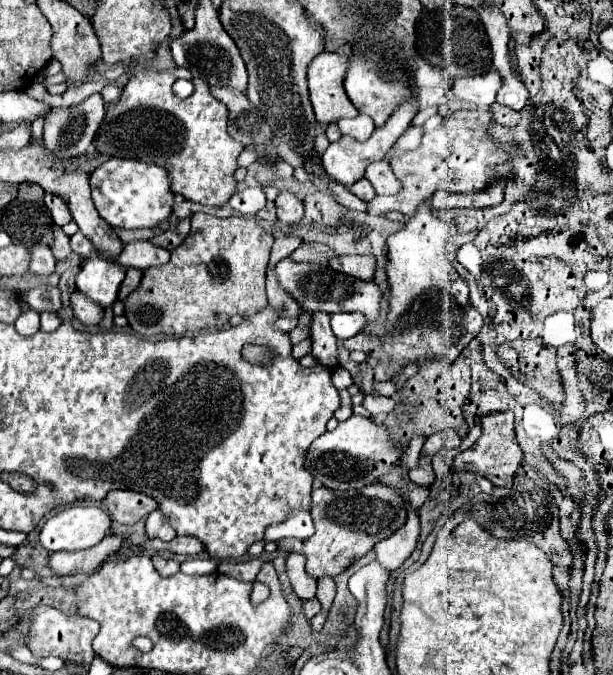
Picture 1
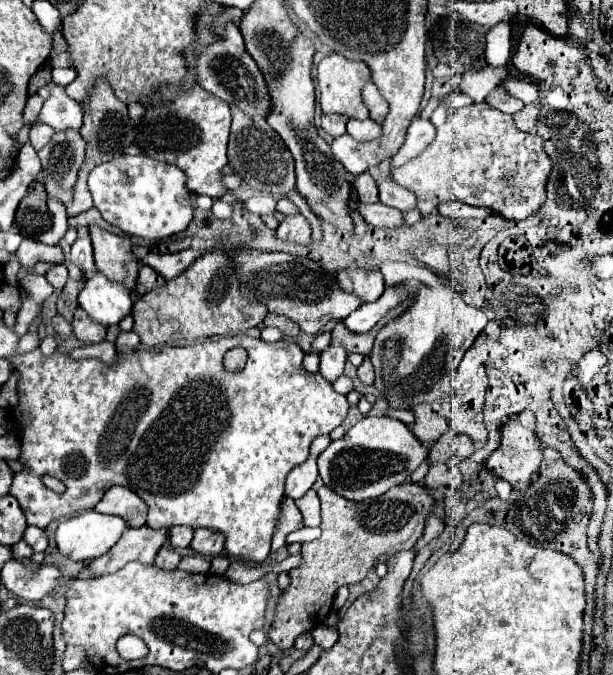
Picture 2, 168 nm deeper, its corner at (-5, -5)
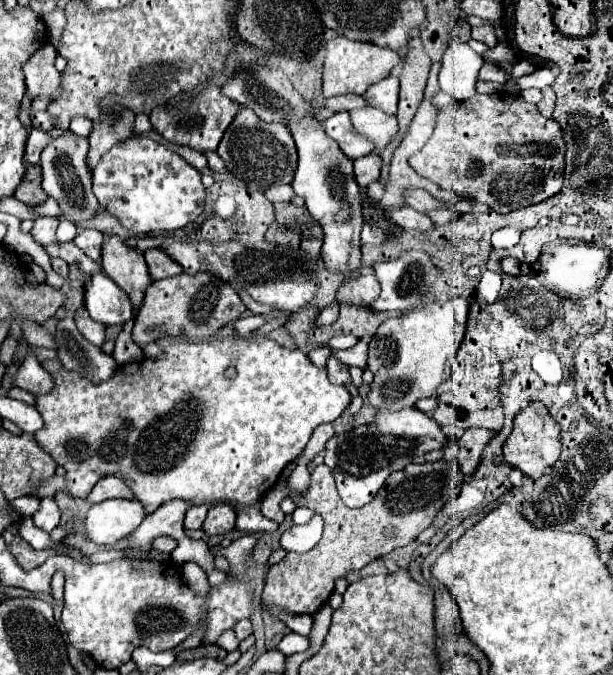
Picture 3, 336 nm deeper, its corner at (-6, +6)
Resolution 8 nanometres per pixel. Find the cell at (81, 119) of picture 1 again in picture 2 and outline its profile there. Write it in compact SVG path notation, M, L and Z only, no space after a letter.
M57 131L53 139L39 151L47 197L59 203L73 199L73 183L85 159L85 141L79 131Z

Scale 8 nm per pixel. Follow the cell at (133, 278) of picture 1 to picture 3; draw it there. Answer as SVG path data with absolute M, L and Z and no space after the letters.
M154 248L154 250L144 252L144 258L146 258L148 272L150 272L152 280L170 278L170 276L182 272L182 268L178 268L178 264L174 264L174 260L170 260L166 256L166 252L162 252L162 248Z

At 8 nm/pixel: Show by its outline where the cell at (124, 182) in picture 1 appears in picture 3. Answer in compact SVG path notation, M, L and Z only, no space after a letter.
M130 138L102 156L94 174L94 194L104 210L136 234L178 230L194 222L204 210L204 186L200 172L182 156L150 138Z

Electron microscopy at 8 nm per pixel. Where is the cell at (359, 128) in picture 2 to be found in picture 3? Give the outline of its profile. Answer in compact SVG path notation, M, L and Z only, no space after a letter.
M372 106L350 110L350 118L354 128L376 144L376 152L380 152L398 132L396 116L388 116L382 110Z

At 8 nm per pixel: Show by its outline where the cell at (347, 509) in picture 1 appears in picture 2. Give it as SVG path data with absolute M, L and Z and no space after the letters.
M417 483L397 485L385 495L363 503L347 501L325 485L317 495L321 499L321 539L303 545L301 565L289 571L291 583L279 595L275 619L269 629L269 639L279 647L279 651L291 649L299 635L323 625L331 611L335 591L341 585L359 583L379 561L385 561L399 551L413 549L417 539L423 535L427 517L435 503L435 499L427 495L425 487Z

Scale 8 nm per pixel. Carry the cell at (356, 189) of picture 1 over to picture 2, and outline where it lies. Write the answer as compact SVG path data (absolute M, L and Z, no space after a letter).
M367 171L357 175L353 185L355 185L357 193L359 193L359 201L361 203L375 203L375 201L379 201L379 191L377 191L375 179Z

